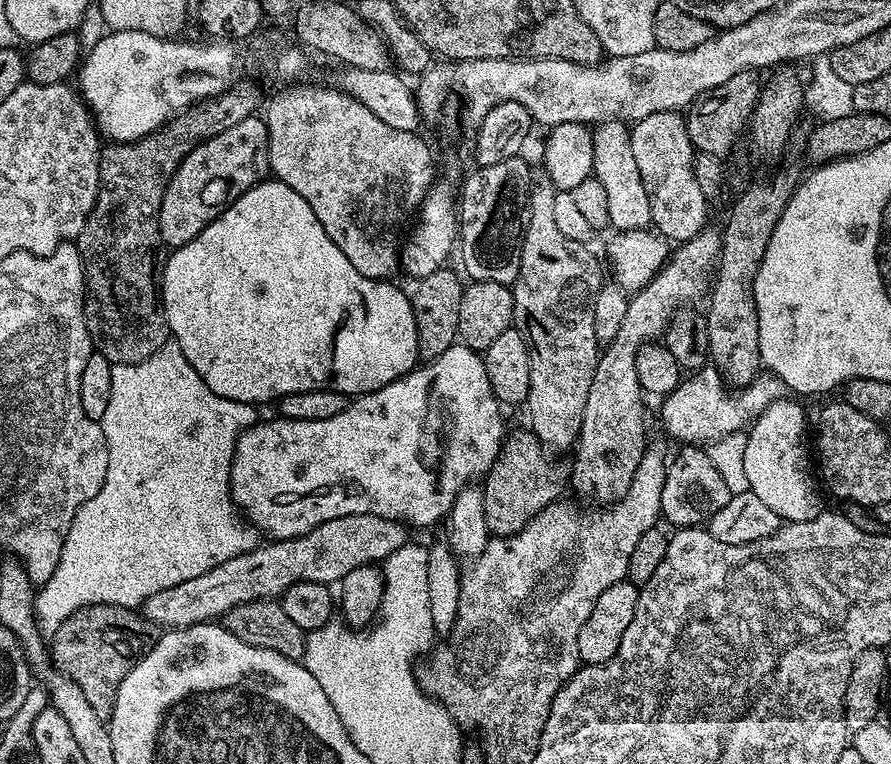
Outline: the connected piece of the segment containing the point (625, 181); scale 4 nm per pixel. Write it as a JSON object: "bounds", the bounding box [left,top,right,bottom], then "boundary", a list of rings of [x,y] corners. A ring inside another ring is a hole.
{"bounds":[592,120,652,231],"boundary":[[[608,120],[597,123],[592,133],[594,142],[594,166],[592,176],[606,189],[606,206],[610,209],[610,225],[615,231],[638,231],[647,229],[652,224],[650,198],[646,194],[646,186],[642,186],[642,174],[638,174],[638,165],[634,159],[632,145],[632,129],[623,120]]]}

